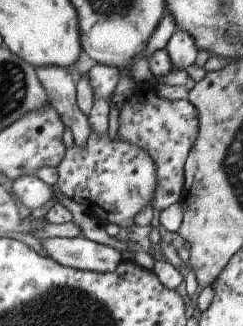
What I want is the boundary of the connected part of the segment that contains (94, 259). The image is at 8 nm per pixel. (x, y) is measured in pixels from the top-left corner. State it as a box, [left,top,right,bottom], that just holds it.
[39,237,122,273]

